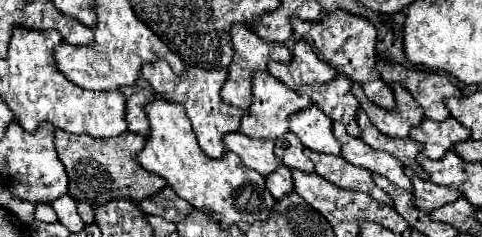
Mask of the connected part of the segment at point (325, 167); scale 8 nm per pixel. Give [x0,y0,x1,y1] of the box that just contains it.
[305,149,393,207]

